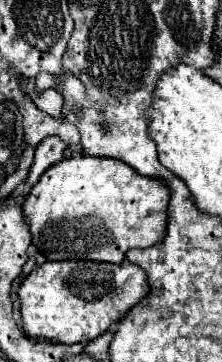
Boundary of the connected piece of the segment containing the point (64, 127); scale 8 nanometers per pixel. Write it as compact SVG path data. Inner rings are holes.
M60 124L60 130L58 130L60 134L60 138L68 144L68 146L74 146L74 144L78 144L78 132L76 132L76 128L72 126L72 124Z

